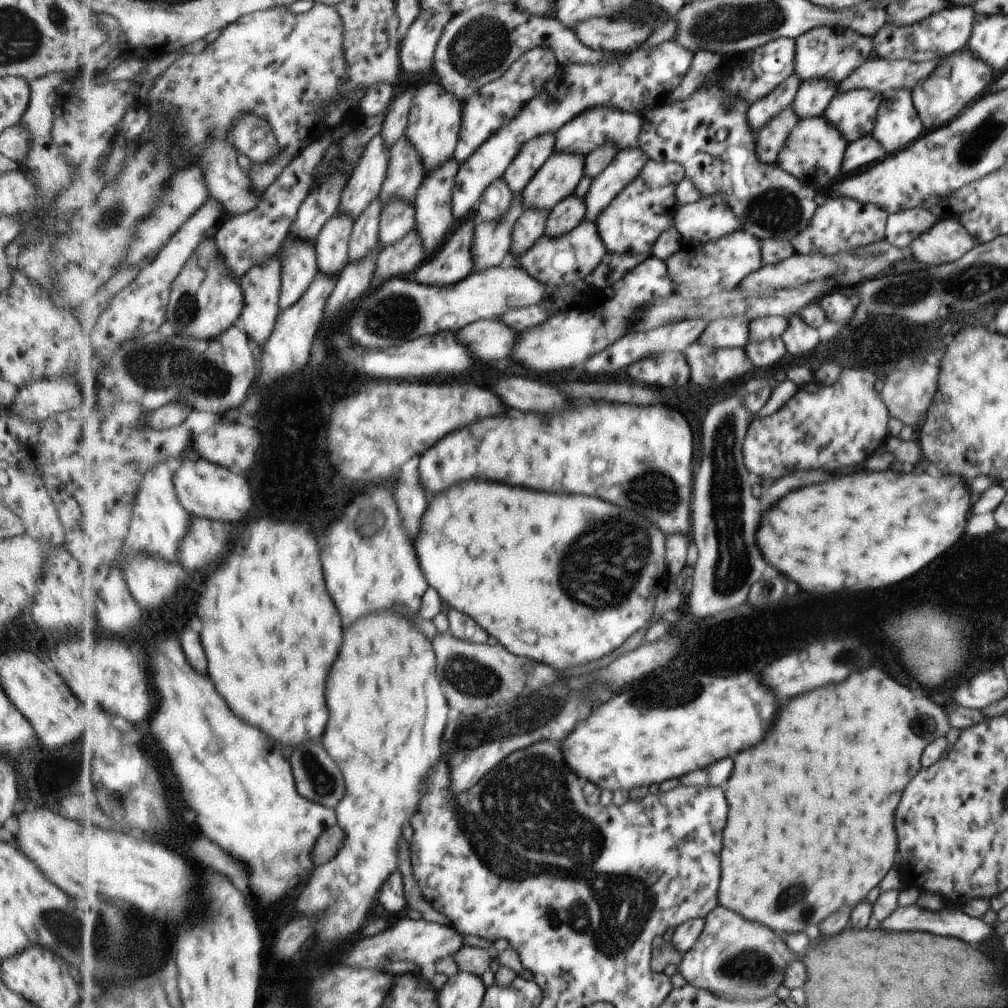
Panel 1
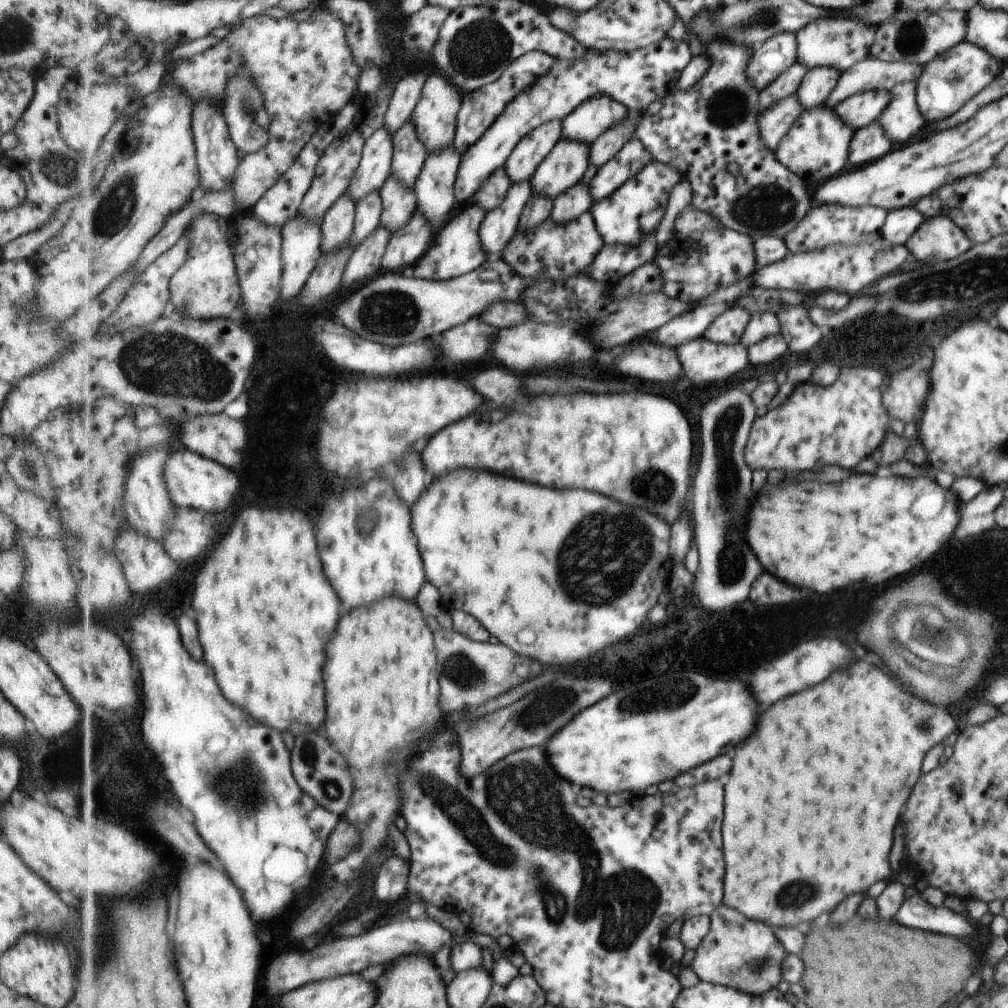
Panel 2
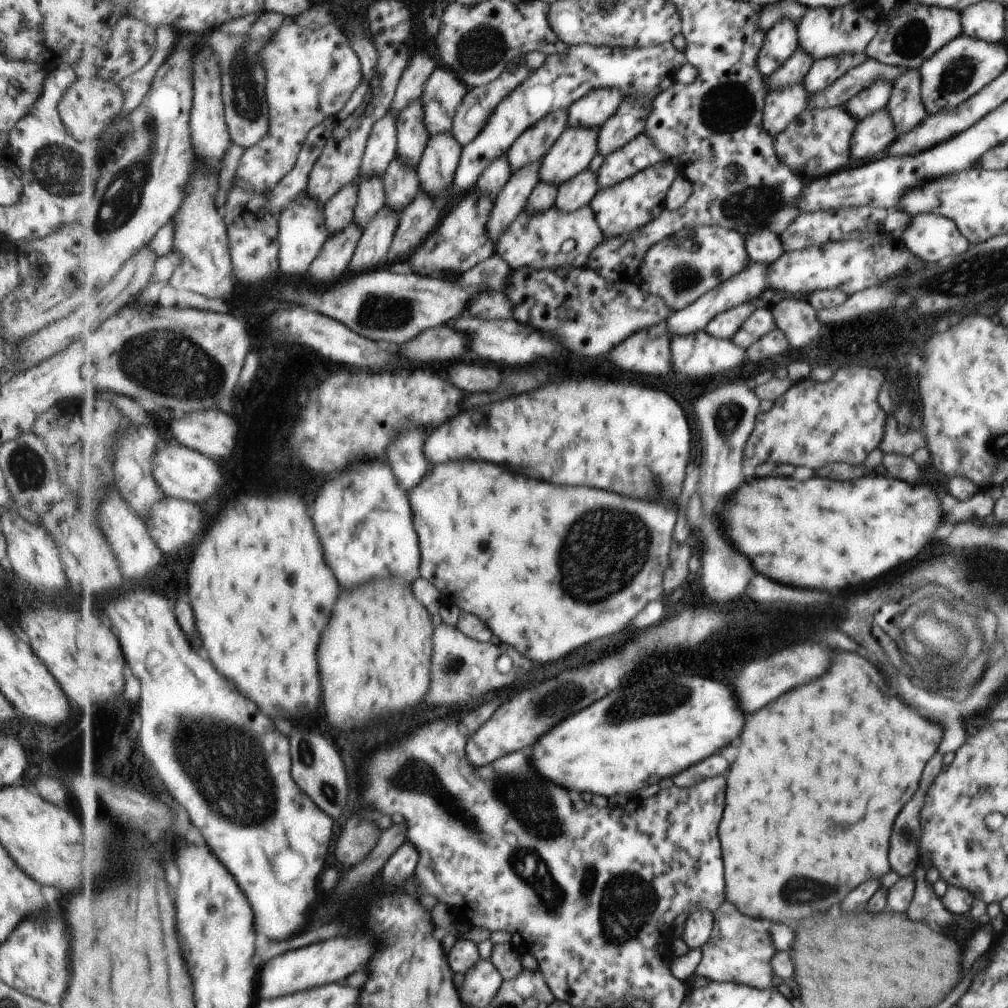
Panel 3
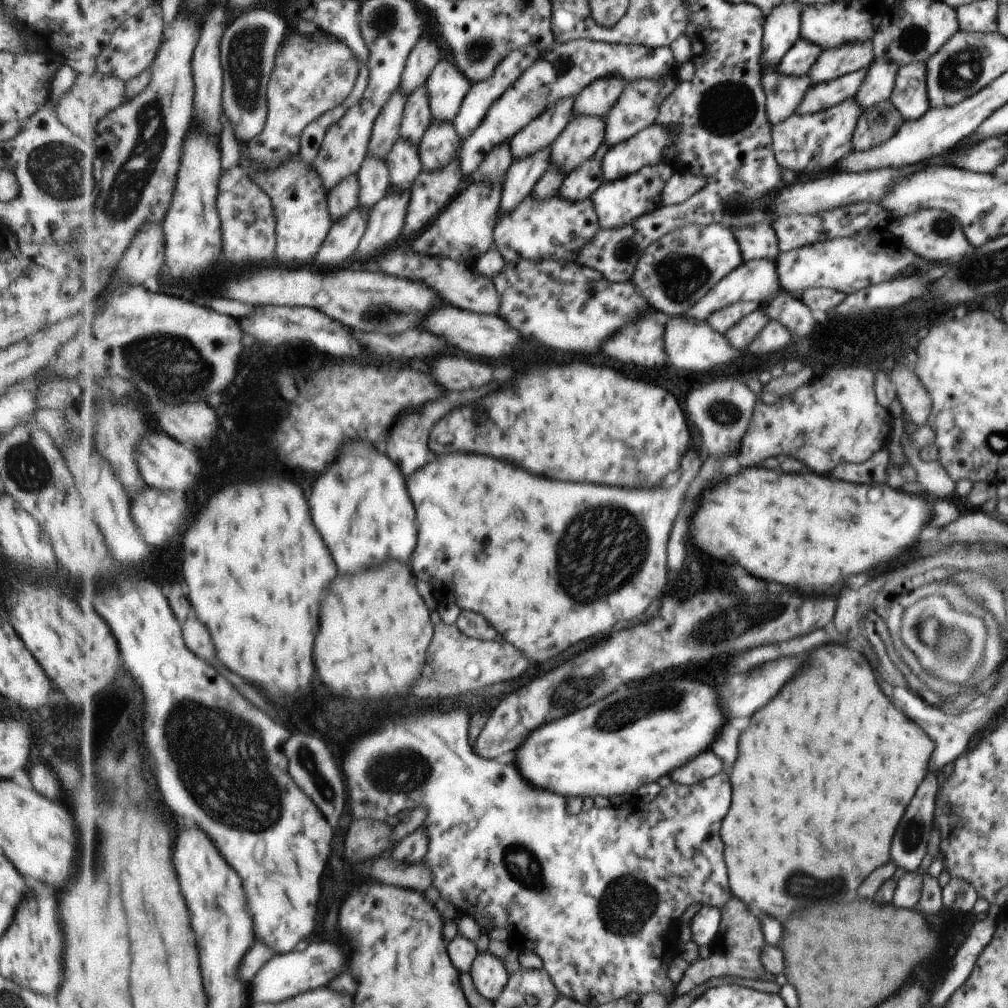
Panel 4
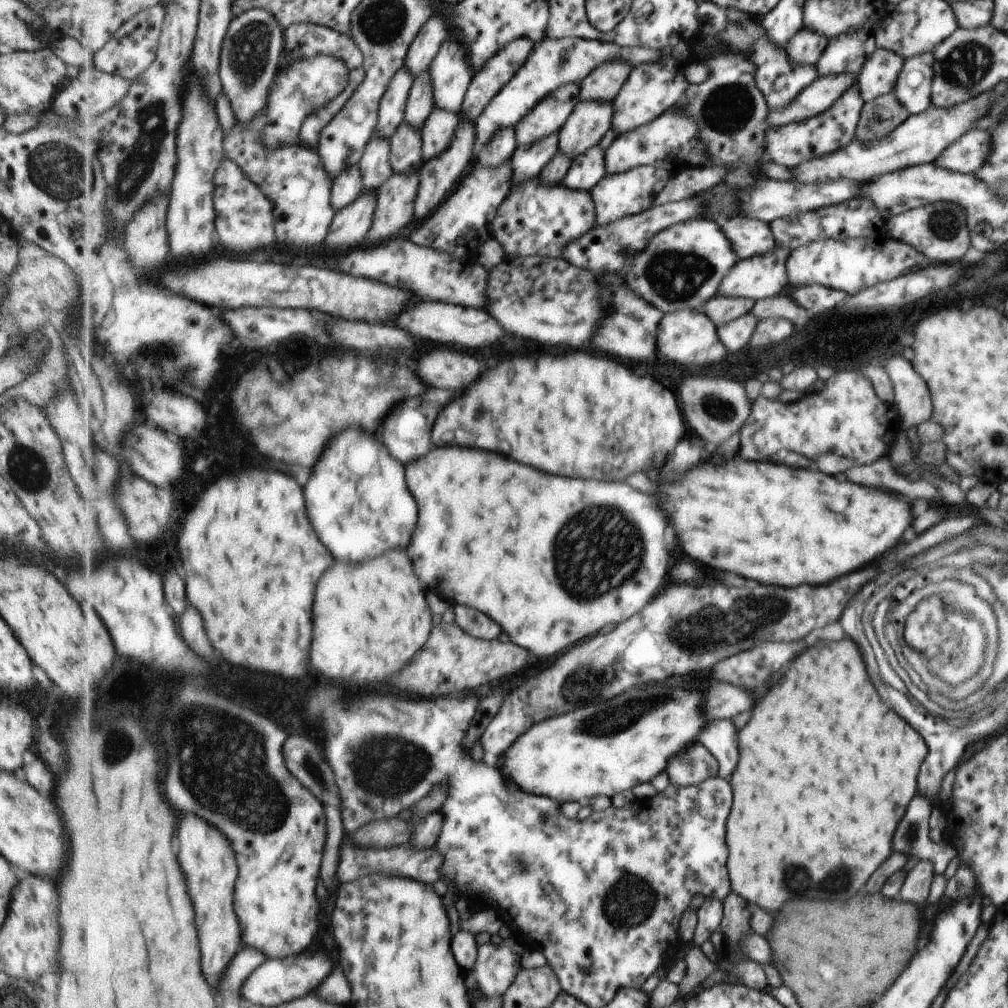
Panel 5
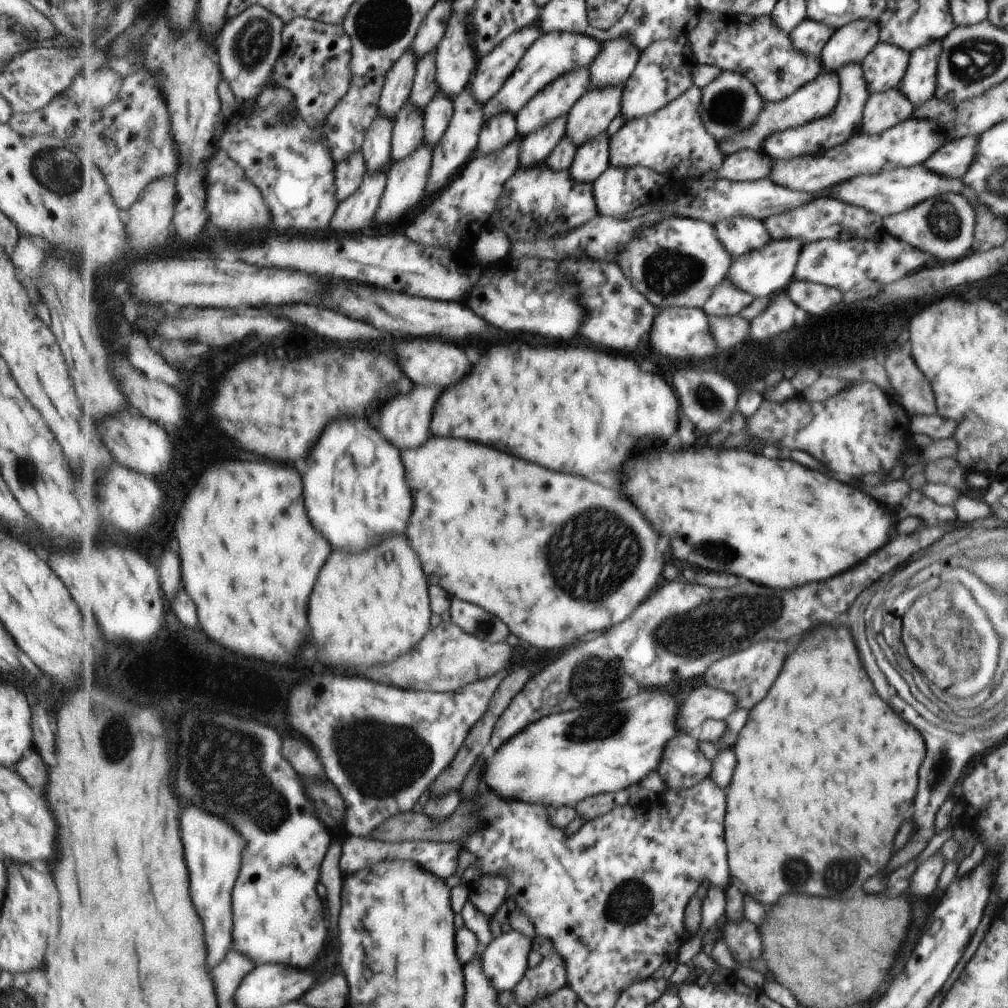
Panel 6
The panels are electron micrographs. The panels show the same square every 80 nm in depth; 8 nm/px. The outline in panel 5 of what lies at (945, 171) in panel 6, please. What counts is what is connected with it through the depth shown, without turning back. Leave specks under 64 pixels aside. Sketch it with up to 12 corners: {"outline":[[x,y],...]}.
{"outline":[[969,130],[933,164],[963,174],[979,170],[989,131]]}

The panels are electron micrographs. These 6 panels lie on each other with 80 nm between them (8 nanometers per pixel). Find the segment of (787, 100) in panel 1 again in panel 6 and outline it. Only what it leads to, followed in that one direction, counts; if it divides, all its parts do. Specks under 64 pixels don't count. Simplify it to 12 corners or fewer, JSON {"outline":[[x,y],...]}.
{"outline":[[805,17],[788,34],[791,44],[819,58],[833,34],[830,26]]}

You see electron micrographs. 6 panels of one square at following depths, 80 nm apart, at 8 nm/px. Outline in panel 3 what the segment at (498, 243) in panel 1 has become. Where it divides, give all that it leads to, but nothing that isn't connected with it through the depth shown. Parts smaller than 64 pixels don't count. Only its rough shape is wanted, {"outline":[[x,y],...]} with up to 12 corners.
{"outline":[[542,161],[512,171],[489,221],[491,238],[526,210]]}

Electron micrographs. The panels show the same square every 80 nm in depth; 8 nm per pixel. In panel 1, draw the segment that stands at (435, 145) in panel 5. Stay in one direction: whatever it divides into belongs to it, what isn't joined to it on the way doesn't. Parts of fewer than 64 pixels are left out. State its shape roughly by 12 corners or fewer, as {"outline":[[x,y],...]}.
{"outline":[[455,156],[426,173],[415,200],[416,226],[437,252],[453,226]]}

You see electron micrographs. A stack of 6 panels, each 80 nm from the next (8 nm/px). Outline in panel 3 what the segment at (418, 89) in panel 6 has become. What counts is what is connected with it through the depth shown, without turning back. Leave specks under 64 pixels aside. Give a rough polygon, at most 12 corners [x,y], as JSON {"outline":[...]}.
{"outline":[[423,104],[398,116],[398,156],[417,168],[428,142]]}

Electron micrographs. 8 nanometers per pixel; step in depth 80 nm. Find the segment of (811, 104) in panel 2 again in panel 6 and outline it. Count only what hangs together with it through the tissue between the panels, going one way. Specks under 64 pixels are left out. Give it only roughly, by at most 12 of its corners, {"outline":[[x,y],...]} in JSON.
{"outline":[[854,20],[826,40],[823,71],[861,64],[878,43],[878,23]]}

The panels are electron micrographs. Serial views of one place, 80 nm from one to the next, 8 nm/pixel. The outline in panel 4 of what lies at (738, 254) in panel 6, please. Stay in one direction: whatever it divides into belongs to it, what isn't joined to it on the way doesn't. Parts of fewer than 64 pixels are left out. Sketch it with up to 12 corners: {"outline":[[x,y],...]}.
{"outline":[[770,224],[732,228],[746,261],[780,253]]}

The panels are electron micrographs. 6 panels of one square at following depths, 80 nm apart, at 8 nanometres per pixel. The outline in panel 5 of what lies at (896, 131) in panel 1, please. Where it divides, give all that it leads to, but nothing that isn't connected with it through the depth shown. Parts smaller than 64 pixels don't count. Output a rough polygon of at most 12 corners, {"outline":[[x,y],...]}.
{"outline":[[933,53],[907,57],[893,92],[909,114],[930,104]]}

